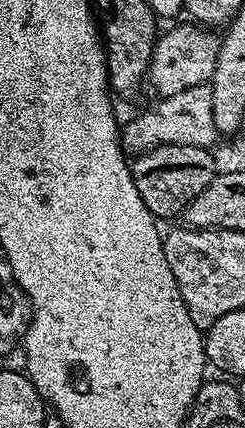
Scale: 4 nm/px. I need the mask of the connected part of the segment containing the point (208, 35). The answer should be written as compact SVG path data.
M194 22L186 23L169 29L164 36L162 33L156 39L151 65L147 68L145 77L149 88L151 84L152 90L156 92L156 97L178 94L193 87L203 88L213 78L219 57L220 37Z

